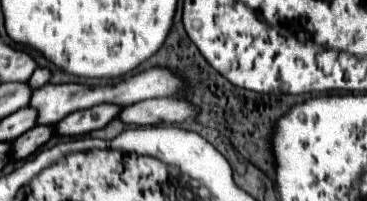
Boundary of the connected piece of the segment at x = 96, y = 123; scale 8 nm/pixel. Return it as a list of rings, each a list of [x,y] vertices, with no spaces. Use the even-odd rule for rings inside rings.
[[[100,104],[100,106],[92,106],[88,110],[80,110],[74,112],[70,116],[66,116],[62,122],[58,122],[54,126],[54,136],[82,136],[88,134],[92,130],[104,128],[110,120],[114,120],[118,116],[120,106],[110,106],[110,104]]]

